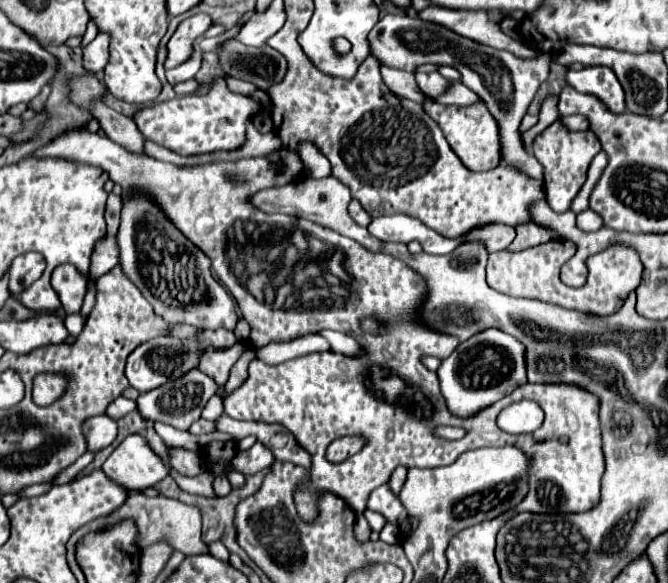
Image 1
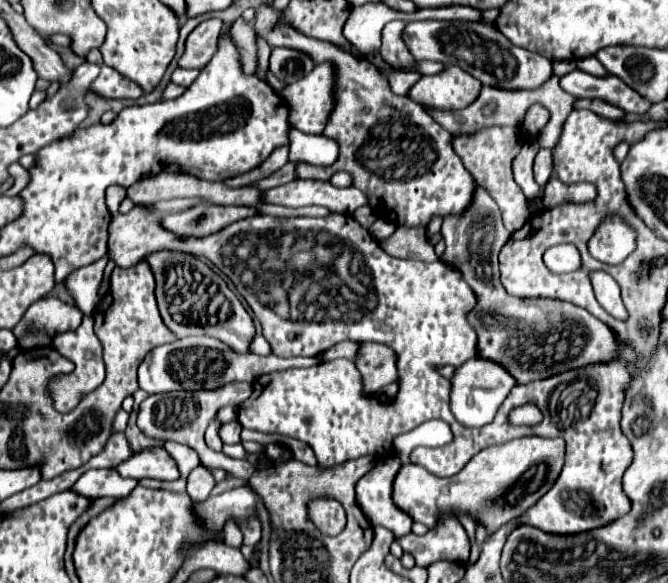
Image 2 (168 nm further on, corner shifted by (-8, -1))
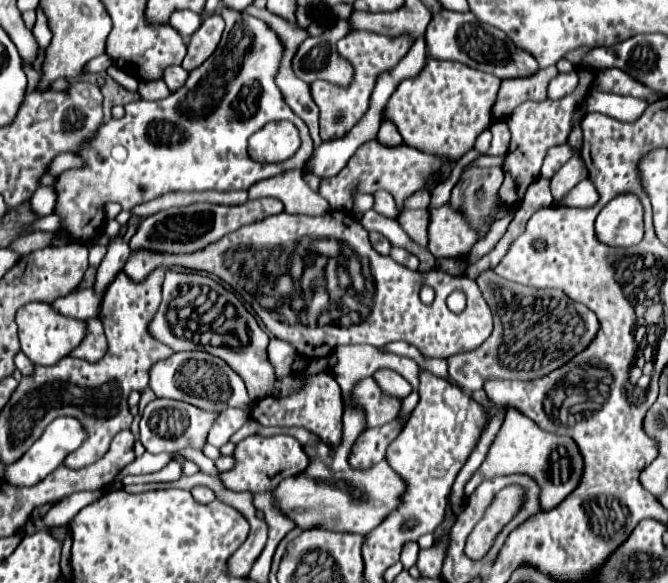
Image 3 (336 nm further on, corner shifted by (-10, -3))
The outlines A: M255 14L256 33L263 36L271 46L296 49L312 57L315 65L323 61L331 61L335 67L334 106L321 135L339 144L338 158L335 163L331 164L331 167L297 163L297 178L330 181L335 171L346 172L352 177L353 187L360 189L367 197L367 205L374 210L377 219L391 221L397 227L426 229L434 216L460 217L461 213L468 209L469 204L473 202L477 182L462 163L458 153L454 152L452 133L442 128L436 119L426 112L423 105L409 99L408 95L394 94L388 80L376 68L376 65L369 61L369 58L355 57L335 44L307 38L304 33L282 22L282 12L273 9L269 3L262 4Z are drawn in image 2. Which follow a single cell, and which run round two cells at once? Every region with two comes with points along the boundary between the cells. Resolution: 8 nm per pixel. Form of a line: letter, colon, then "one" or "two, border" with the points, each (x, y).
A: one

